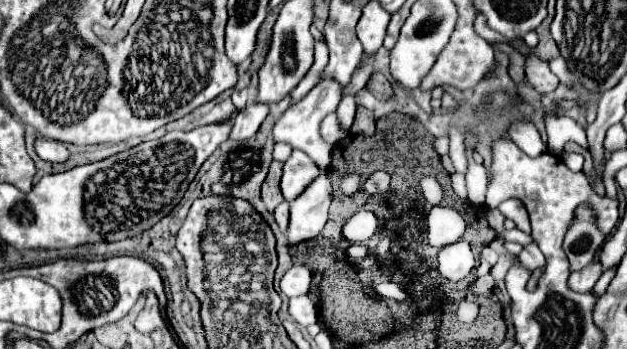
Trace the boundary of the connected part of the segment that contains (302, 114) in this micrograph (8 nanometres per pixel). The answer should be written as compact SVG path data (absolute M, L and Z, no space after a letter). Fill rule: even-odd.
M335 79L319 81L301 101L291 105L281 115L281 119L275 123L275 127L273 127L275 141L285 141L285 143L293 145L295 149L305 151L321 169L329 167L329 163L331 163L331 147L327 147L327 143L323 143L323 139L319 135L319 123L327 113L333 113L337 109L341 97L343 97L343 85L341 83L337 83Z

